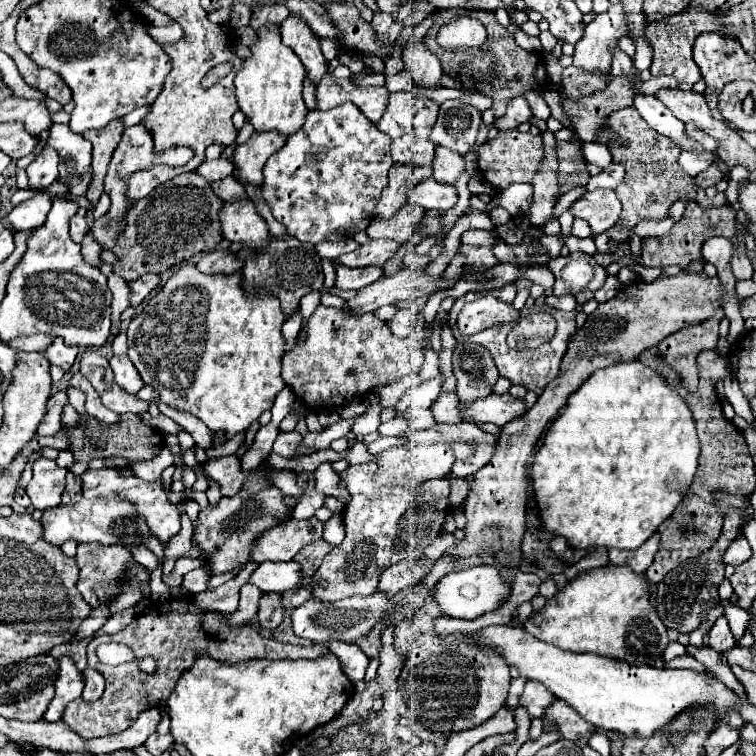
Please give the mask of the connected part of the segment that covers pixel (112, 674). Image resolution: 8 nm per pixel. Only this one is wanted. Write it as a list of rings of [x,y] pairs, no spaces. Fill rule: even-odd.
[[[191,595],[185,601],[179,599],[169,599],[165,603],[155,603],[145,613],[137,615],[123,631],[115,635],[101,635],[91,639],[87,645],[87,661],[91,669],[97,669],[105,677],[105,693],[99,701],[83,703],[83,701],[71,701],[63,713],[63,721],[81,737],[85,739],[95,739],[95,737],[105,737],[105,735],[115,735],[125,731],[141,711],[161,705],[175,681],[181,677],[185,669],[193,665],[193,659],[197,653],[207,651],[213,659],[227,661],[227,663],[239,663],[247,659],[317,659],[329,653],[327,645],[311,645],[311,647],[301,647],[301,645],[287,645],[279,643],[275,639],[265,639],[255,627],[243,625],[243,627],[229,627],[223,617],[215,615],[213,611],[201,611],[193,605]],[[101,643],[123,643],[127,645],[137,659],[143,657],[155,657],[157,661],[157,671],[143,673],[137,665],[137,661],[129,661],[117,667],[105,665],[97,659],[95,649]]]

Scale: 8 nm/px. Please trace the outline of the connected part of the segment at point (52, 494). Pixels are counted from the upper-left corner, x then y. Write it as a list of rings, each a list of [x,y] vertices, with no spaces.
[[[37,459],[33,463],[33,479],[27,485],[27,495],[35,509],[45,511],[61,503],[67,471],[57,467],[51,459]]]

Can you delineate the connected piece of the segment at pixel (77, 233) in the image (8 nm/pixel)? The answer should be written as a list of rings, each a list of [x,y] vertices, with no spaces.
[[[75,215],[71,221],[69,221],[69,227],[71,227],[71,239],[75,243],[81,243],[83,237],[89,233],[89,221],[85,217],[79,217]]]

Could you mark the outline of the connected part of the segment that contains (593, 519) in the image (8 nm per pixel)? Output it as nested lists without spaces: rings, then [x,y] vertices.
[[[637,359],[599,369],[569,397],[535,455],[531,479],[543,527],[567,537],[569,545],[579,549],[591,545],[637,549],[675,511],[689,491],[699,453],[701,443],[691,409],[665,377]]]

